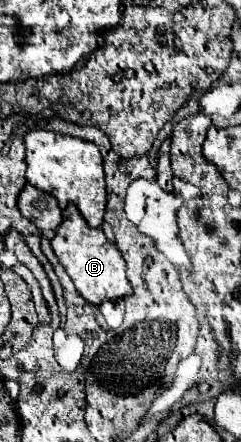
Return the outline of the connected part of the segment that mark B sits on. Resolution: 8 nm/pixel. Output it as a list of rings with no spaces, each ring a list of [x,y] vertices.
[[[67,205],[63,209],[63,223],[57,227],[55,237],[51,239],[51,249],[65,267],[67,275],[73,279],[79,295],[91,305],[113,301],[131,293],[129,281],[125,277],[125,261],[121,257],[121,251],[115,243],[107,241],[101,229],[89,227],[75,205]]]

